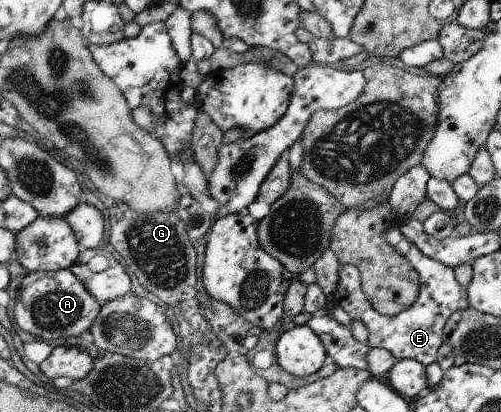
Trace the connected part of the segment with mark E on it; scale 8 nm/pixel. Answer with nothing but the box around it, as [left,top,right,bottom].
[333,226,470,367]

